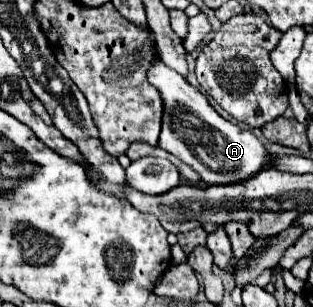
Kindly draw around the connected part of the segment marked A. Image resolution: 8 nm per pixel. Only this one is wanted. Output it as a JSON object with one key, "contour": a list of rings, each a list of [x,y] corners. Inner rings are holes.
{"contour":[[[158,55],[154,57],[154,63],[148,71],[148,81],[164,97],[162,133],[158,145],[198,171],[206,185],[230,185],[236,181],[246,181],[252,177],[252,173],[260,173],[270,167],[272,153],[264,149],[264,143],[252,131],[222,119],[210,107],[206,97],[196,91],[182,75],[166,67]]]}

